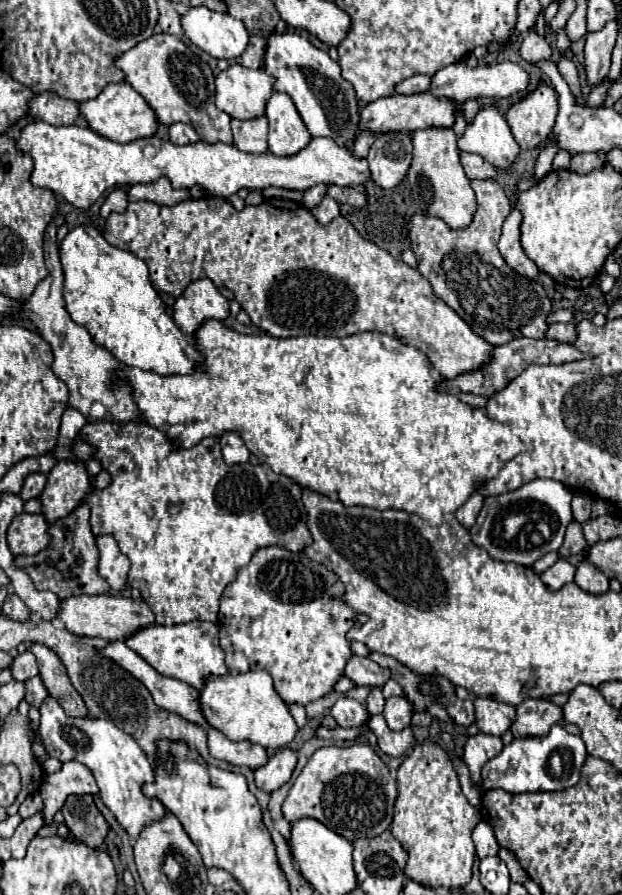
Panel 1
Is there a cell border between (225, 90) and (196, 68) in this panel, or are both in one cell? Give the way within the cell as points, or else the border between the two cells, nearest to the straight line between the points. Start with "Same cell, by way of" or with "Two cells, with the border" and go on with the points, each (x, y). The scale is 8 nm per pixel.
Two cells, with the border (216, 73), (214, 81), (215, 106), (218, 109), (220, 109), (220, 111), (224, 111), (224, 113), (230, 115), (231, 118)

